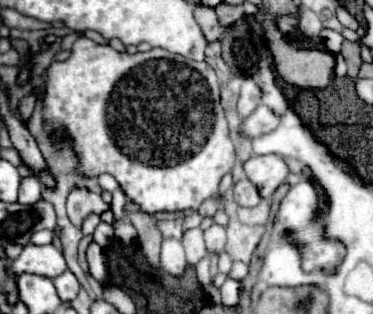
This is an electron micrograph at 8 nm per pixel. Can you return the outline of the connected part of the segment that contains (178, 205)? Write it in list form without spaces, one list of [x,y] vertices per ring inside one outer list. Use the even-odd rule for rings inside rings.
[[[81,36],[75,40],[71,48],[71,56],[63,62],[53,62],[47,70],[47,86],[43,94],[43,122],[47,134],[71,146],[77,152],[77,172],[83,178],[97,178],[99,174],[111,174],[123,192],[127,194],[129,200],[133,200],[137,206],[141,206],[143,212],[155,214],[155,212],[175,212],[175,210],[197,210],[205,200],[213,198],[219,194],[219,182],[221,178],[231,172],[235,164],[235,150],[233,142],[229,138],[229,128],[227,120],[219,102],[219,82],[215,76],[215,70],[207,62],[195,62],[195,60],[185,60],[185,56],[177,56],[173,52],[165,52],[163,48],[151,48],[149,52],[117,52],[109,44],[95,44],[93,40]]]

